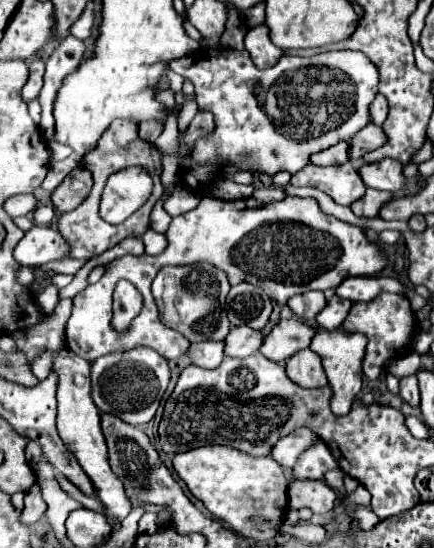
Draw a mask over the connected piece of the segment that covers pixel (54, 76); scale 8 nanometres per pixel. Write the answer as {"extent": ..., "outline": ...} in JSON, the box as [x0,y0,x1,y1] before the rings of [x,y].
{"extent":[39,35,85,141],"outline":[[[69,35],[67,39],[63,39],[63,43],[59,43],[53,53],[47,59],[47,71],[45,71],[45,85],[39,93],[39,103],[43,107],[41,113],[41,135],[49,141],[55,135],[55,119],[53,119],[53,103],[57,97],[57,91],[63,85],[63,79],[73,73],[85,55],[85,43],[75,39],[73,35]]]}

